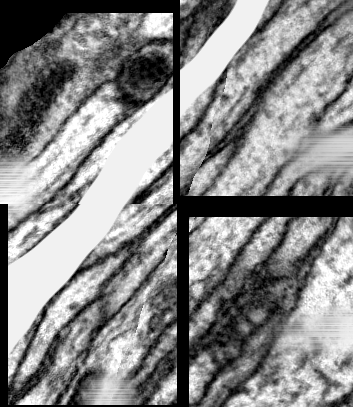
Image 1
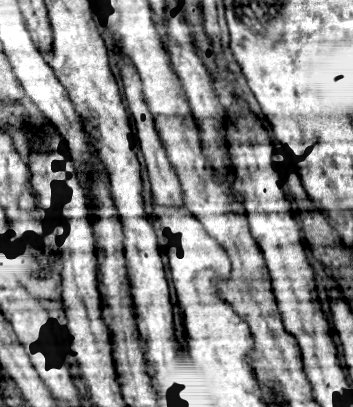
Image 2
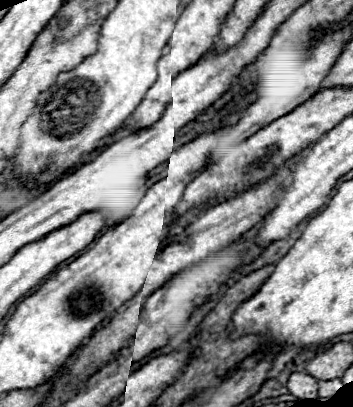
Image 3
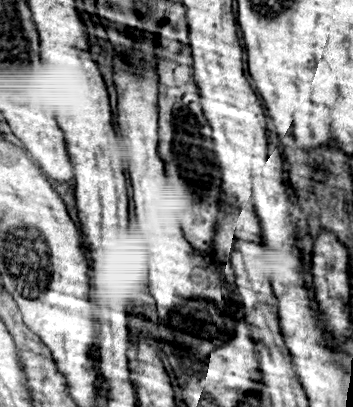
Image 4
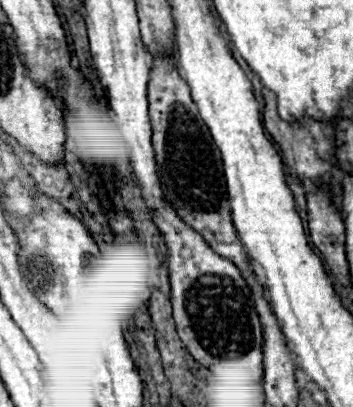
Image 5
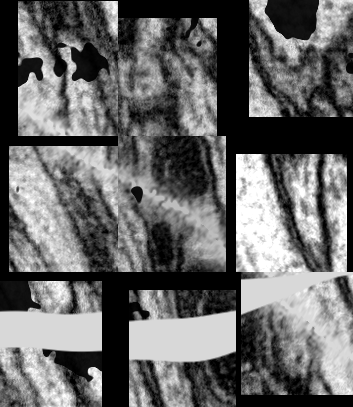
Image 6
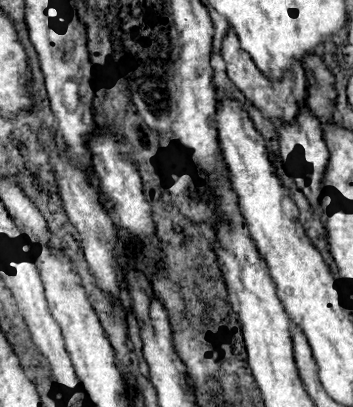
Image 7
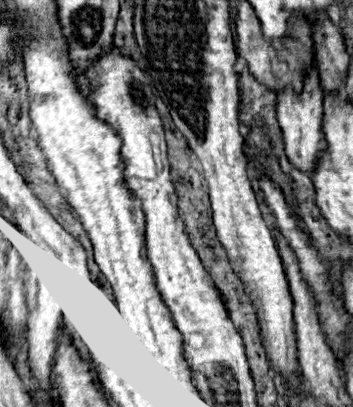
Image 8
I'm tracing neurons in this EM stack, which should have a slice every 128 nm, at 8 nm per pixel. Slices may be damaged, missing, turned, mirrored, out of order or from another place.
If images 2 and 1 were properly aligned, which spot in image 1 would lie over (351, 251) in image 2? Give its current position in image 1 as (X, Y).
(249, 387)

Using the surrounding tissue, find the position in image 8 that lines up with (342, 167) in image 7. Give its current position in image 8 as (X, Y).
(347, 168)

